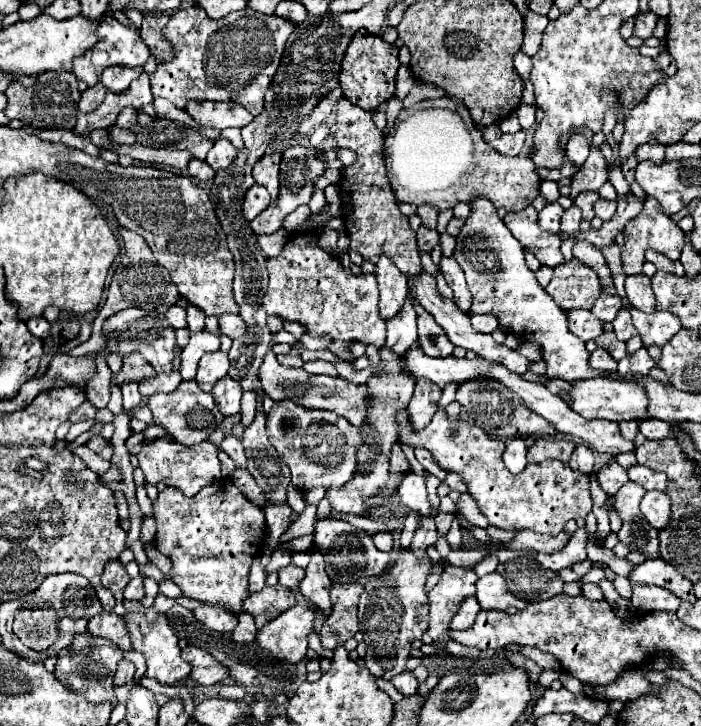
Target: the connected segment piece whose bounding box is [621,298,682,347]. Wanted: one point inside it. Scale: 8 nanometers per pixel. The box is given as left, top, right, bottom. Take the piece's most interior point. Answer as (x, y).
(656, 328)

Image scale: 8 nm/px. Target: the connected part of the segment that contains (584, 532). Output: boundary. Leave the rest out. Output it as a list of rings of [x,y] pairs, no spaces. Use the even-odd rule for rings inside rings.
[[[580,527],[572,539],[568,541],[568,545],[564,547],[564,551],[558,551],[554,555],[548,553],[532,553],[536,557],[536,561],[540,561],[546,569],[550,571],[560,571],[564,567],[570,567],[574,563],[580,563],[586,559],[586,541],[588,541],[588,529]]]

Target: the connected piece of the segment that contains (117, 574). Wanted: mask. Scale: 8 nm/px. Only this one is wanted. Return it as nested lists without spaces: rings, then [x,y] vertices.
[[[118,559],[106,563],[104,573],[102,573],[102,585],[106,589],[110,589],[112,593],[118,593],[118,591],[122,591],[128,585],[128,581],[130,581],[130,577],[126,573],[124,563],[120,563]]]

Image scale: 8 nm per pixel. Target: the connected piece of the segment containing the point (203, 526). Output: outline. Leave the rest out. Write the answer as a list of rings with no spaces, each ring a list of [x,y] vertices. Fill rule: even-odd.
[[[220,479],[200,489],[198,495],[186,497],[180,489],[166,487],[154,501],[154,519],[158,525],[156,549],[172,559],[172,581],[180,585],[184,597],[192,597],[204,603],[226,603],[232,613],[242,611],[242,601],[248,595],[248,571],[254,555],[264,543],[264,511],[250,503],[230,479]]]

